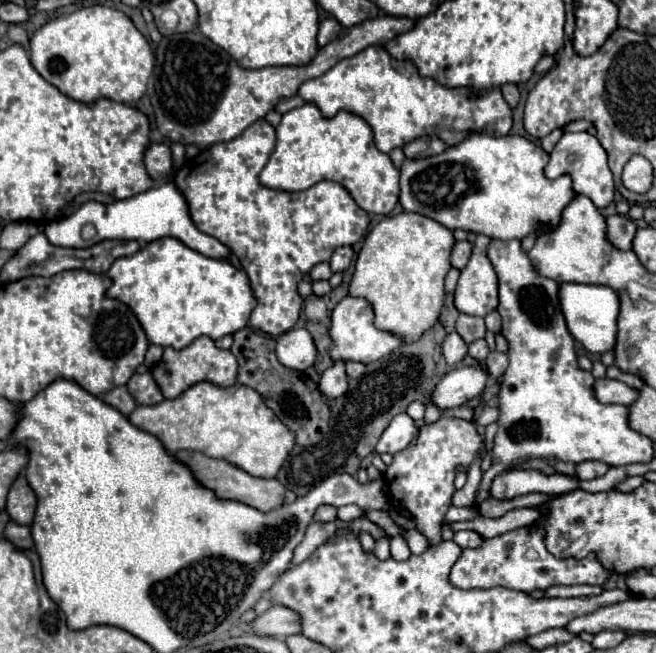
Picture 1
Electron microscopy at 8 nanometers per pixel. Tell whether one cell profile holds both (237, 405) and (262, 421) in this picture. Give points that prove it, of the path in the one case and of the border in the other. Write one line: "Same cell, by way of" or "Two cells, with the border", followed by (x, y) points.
Same cell, by way of (253, 417)

